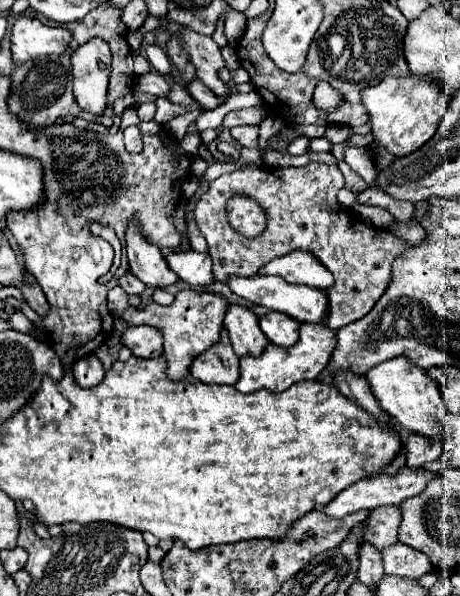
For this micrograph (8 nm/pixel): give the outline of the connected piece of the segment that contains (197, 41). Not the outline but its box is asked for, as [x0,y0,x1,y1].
[164,22,230,98]

